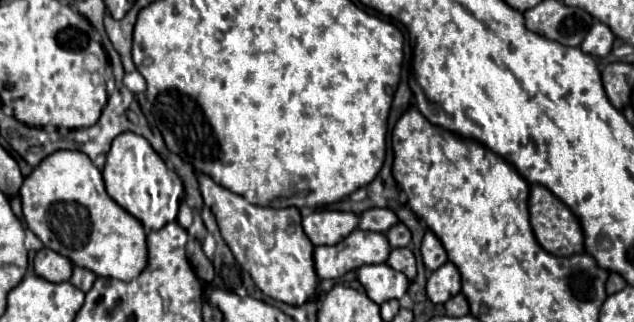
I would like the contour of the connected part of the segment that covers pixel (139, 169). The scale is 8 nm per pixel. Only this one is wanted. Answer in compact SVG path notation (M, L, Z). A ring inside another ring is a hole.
M121 133L113 139L111 149L107 153L107 163L103 167L103 179L105 179L105 185L107 185L109 197L117 205L121 205L127 213L137 217L147 231L161 229L167 221L175 221L177 211L179 211L179 203L181 203L181 197L183 197L183 183L181 183L181 179L177 177L175 171L167 169L165 161L155 153L155 149L149 145L149 141L143 139L141 135Z

